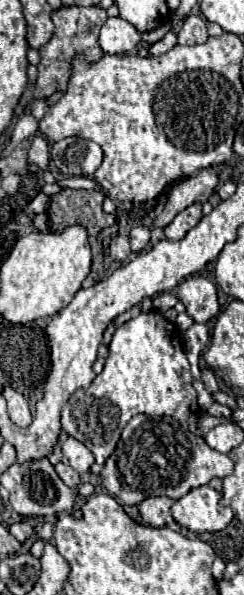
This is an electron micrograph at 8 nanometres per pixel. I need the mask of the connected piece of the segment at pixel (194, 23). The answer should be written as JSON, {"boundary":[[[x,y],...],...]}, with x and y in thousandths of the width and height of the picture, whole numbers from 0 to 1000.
{"boundary":[[[766,27],[734,50],[734,74],[832,74],[857,64],[848,40],[824,27]]]}

